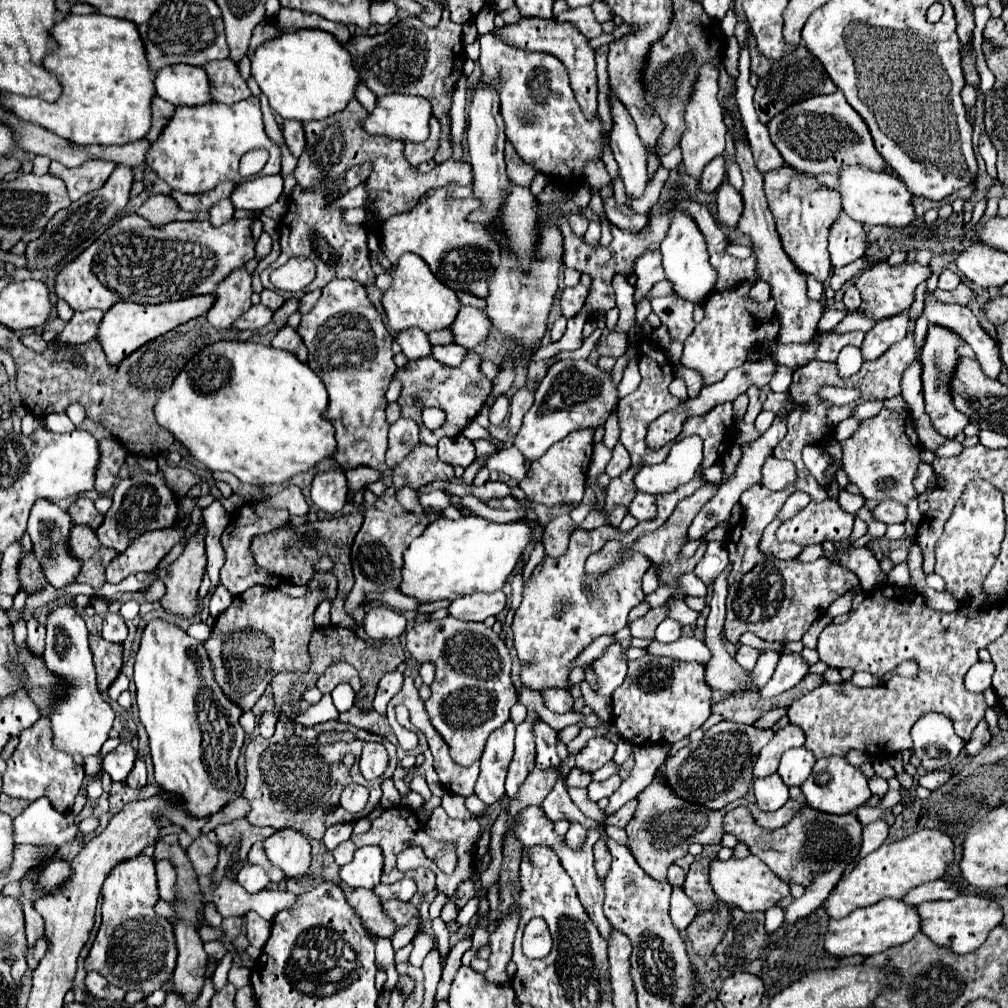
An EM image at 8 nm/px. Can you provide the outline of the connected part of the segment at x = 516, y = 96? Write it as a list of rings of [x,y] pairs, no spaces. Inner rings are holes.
[[[483,34],[479,44],[483,80],[495,84],[499,90],[505,134],[507,140],[515,144],[519,156],[541,174],[565,182],[583,180],[587,164],[601,160],[609,132],[603,132],[599,114],[595,114],[593,120],[583,114],[561,60],[551,54],[515,50],[493,34]]]

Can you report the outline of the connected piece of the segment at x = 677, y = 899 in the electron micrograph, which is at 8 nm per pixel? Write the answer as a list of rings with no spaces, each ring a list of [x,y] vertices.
[[[673,886],[673,894],[671,894],[671,908],[669,908],[669,916],[675,924],[675,928],[679,932],[683,932],[687,928],[687,924],[691,924],[691,920],[695,918],[697,908],[695,904],[687,898],[687,894],[683,892],[681,886]]]

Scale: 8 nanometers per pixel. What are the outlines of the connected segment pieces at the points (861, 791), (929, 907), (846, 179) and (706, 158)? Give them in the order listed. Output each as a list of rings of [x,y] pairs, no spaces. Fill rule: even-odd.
[[[839,756],[817,760],[811,776],[803,782],[801,790],[807,798],[807,804],[829,814],[851,814],[873,796],[861,768],[851,766],[845,758],[839,758]]]
[[[961,894],[955,900],[935,900],[917,906],[919,916],[923,920],[921,932],[927,934],[935,944],[949,946],[957,954],[967,954],[977,950],[989,936],[989,932],[1001,924],[1003,920],[1003,908],[987,896],[979,894]]]
[[[847,166],[839,174],[841,186],[837,188],[843,198],[843,210],[857,222],[871,226],[889,226],[893,230],[907,228],[915,222],[913,194],[907,190],[905,182],[897,174],[871,172],[859,166]]]
[[[711,64],[703,66],[699,84],[695,86],[695,92],[685,110],[685,120],[687,120],[687,132],[681,138],[683,166],[685,166],[687,174],[699,182],[705,164],[709,164],[715,156],[723,154],[725,134],[727,134],[727,128],[723,124],[723,110],[721,110],[721,104],[717,102],[717,70],[711,68]]]

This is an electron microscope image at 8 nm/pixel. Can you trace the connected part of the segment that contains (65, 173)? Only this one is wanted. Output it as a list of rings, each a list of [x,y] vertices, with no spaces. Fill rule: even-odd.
[[[91,160],[83,164],[83,168],[67,168],[59,162],[51,162],[49,172],[53,176],[61,176],[61,180],[67,184],[71,200],[79,200],[83,194],[101,188],[115,168],[117,164],[103,160]]]

